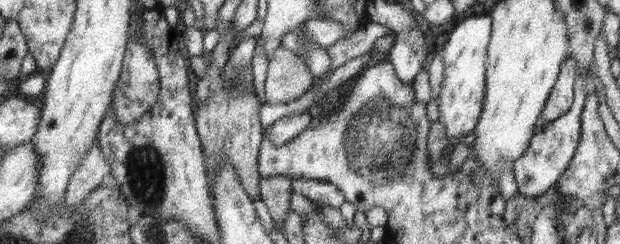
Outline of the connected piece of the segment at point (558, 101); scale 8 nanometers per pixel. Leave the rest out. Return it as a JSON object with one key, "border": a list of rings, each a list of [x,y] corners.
{"border":[[[569,57],[563,64],[554,91],[551,92],[543,109],[542,121],[555,121],[571,111],[571,105],[575,103],[575,83],[578,81],[578,75],[578,61]]]}

